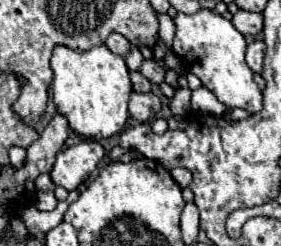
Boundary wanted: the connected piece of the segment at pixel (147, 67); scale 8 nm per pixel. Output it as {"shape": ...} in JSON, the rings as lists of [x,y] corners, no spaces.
{"shape":[[[154,59],[144,61],[144,63],[142,63],[142,67],[140,67],[140,73],[142,73],[150,83],[160,85],[160,83],[164,81],[164,69],[162,69]]]}

